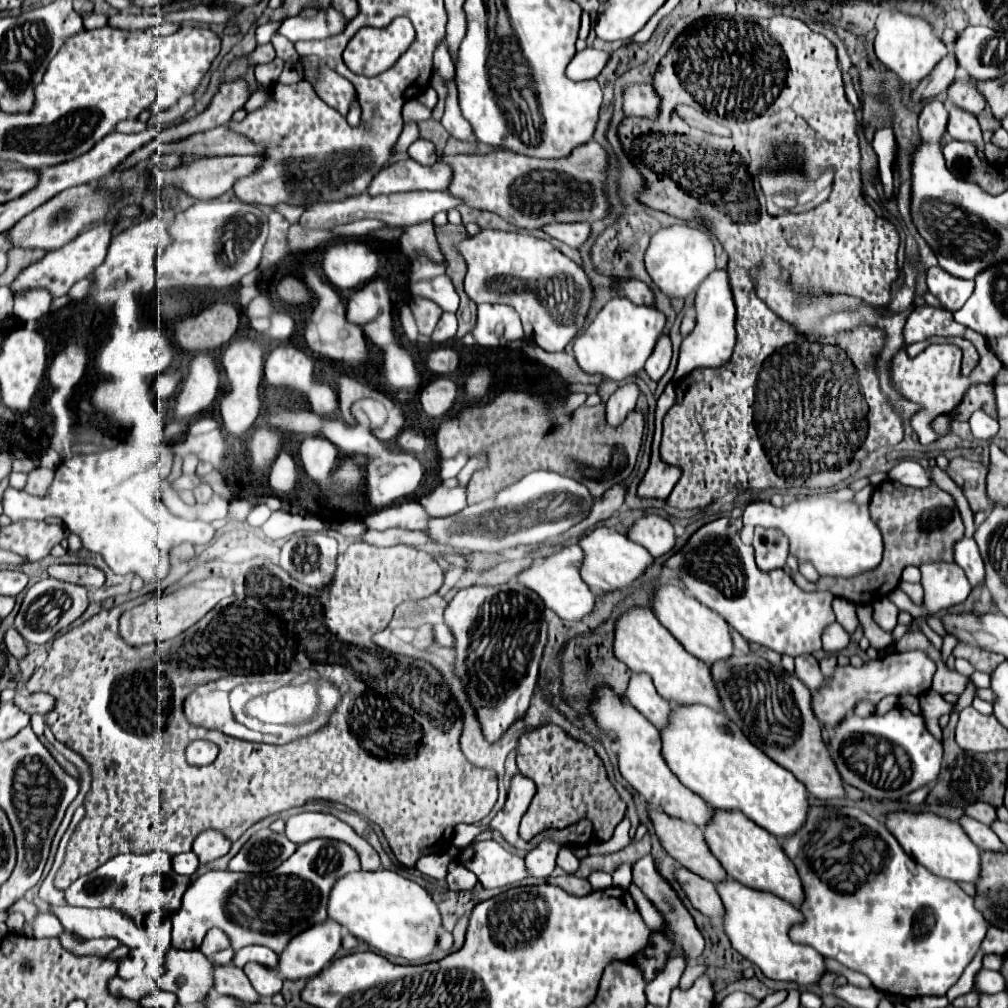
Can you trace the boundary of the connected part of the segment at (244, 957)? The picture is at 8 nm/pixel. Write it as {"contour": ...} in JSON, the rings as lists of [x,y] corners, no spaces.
{"contour":[[[247,946],[247,948],[241,948],[239,952],[235,952],[235,958],[231,964],[237,968],[243,968],[247,962],[259,962],[267,968],[277,968],[279,956],[273,950],[267,950],[265,946]]]}

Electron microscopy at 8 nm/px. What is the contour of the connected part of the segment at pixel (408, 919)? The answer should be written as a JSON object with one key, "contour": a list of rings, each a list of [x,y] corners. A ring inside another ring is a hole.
{"contour":[[[391,870],[353,872],[337,880],[329,896],[329,918],[383,956],[399,956],[409,964],[425,962],[439,944],[441,912],[431,894],[417,882]]]}

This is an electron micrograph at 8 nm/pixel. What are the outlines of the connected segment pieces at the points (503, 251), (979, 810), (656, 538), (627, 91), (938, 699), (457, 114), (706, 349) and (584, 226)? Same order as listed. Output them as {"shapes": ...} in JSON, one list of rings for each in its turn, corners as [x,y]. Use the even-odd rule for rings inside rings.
{"shapes":[[[[481,230],[477,236],[459,244],[463,258],[467,260],[467,276],[464,278],[464,290],[469,292],[475,304],[481,302],[499,302],[513,306],[523,322],[525,336],[541,346],[545,352],[561,352],[567,342],[581,330],[585,314],[591,304],[591,286],[579,264],[569,260],[547,240],[535,238],[533,234],[515,234],[501,230]]],[[[977,802],[977,804],[971,804],[965,808],[965,814],[991,826],[995,820],[997,820],[997,814],[995,814],[995,808],[991,804],[985,804],[985,802]]],[[[645,516],[635,522],[629,530],[629,538],[651,552],[651,556],[659,558],[675,548],[675,532],[673,526],[659,516]]],[[[631,82],[623,86],[623,112],[625,116],[657,118],[659,98],[651,84]]],[[[927,690],[927,694],[921,694],[919,702],[921,702],[921,716],[925,718],[927,730],[942,742],[943,737],[942,729],[939,726],[939,718],[943,714],[951,714],[953,704],[945,702],[943,696],[937,694],[935,690]]],[[[449,80],[449,96],[445,102],[445,114],[441,118],[441,124],[453,138],[457,138],[461,142],[473,140],[473,130],[471,130],[469,122],[465,122],[465,118],[461,116],[461,110],[457,104],[457,88],[455,88],[453,80]]],[[[715,270],[703,286],[699,286],[697,296],[695,296],[695,310],[697,310],[697,324],[693,332],[683,338],[681,344],[681,354],[679,354],[679,364],[675,378],[687,376],[693,368],[699,366],[721,366],[727,362],[727,358],[733,352],[735,346],[735,304],[733,304],[733,294],[729,288],[727,272],[725,270]]],[[[551,222],[547,226],[541,226],[541,230],[559,242],[565,242],[571,248],[579,248],[589,236],[589,224],[587,222],[569,222],[569,224]]]]}

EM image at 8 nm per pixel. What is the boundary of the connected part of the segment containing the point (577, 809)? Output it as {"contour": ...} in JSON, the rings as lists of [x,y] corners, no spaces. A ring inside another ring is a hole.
{"contour":[[[543,724],[519,738],[517,768],[519,774],[531,778],[537,786],[537,794],[520,822],[521,838],[531,840],[545,828],[567,828],[581,818],[589,818],[595,826],[597,840],[611,840],[615,826],[625,816],[627,804],[609,782],[603,760],[591,746],[573,738],[559,726]]]}

